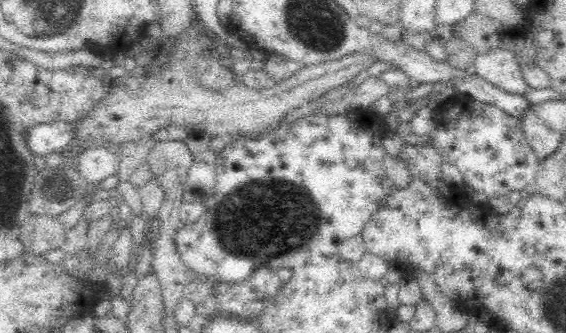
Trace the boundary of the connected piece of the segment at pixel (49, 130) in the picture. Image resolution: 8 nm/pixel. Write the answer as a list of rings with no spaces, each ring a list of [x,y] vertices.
[[[39,123],[28,128],[24,143],[41,162],[47,154],[58,153],[72,139],[72,123]]]

